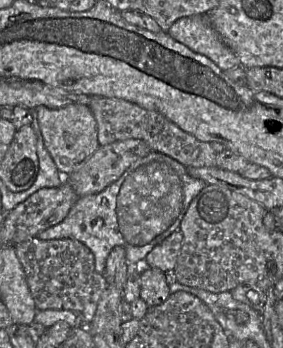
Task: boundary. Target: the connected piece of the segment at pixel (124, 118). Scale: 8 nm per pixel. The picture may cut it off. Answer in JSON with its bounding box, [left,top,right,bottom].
[88,96,218,167]

